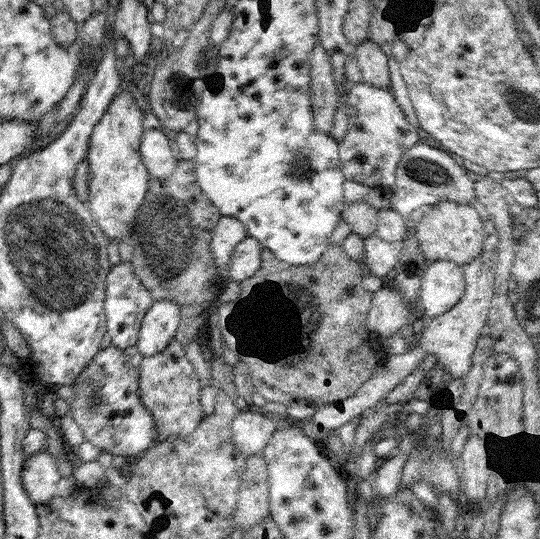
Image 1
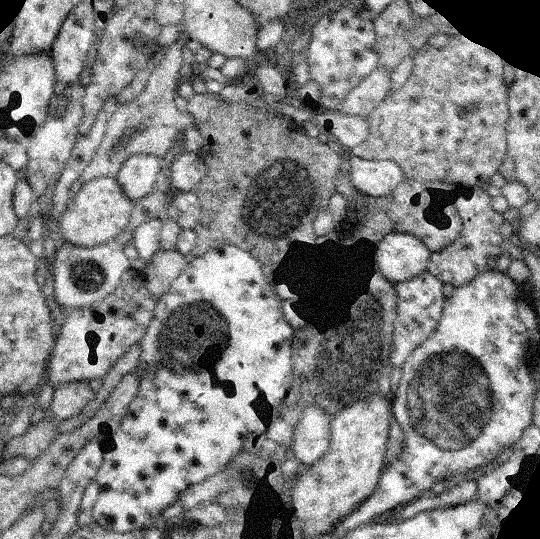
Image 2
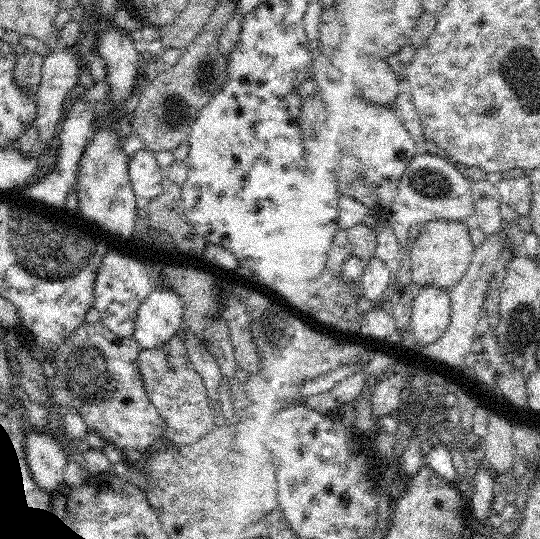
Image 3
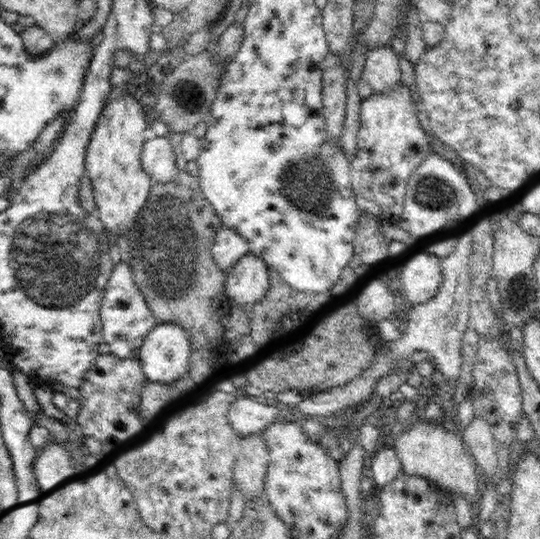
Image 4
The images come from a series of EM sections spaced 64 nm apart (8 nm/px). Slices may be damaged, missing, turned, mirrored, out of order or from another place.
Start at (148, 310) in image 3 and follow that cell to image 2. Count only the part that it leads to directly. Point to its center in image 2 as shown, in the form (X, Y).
(401, 254)

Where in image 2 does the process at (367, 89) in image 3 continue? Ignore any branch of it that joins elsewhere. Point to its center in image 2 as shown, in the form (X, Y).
(67, 401)

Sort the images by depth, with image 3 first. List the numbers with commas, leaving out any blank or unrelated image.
3, 1, 4, 2

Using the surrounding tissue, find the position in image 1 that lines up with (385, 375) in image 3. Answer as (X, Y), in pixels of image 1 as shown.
(371, 404)

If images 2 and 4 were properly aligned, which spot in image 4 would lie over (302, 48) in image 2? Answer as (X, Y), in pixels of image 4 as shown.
(342, 473)

